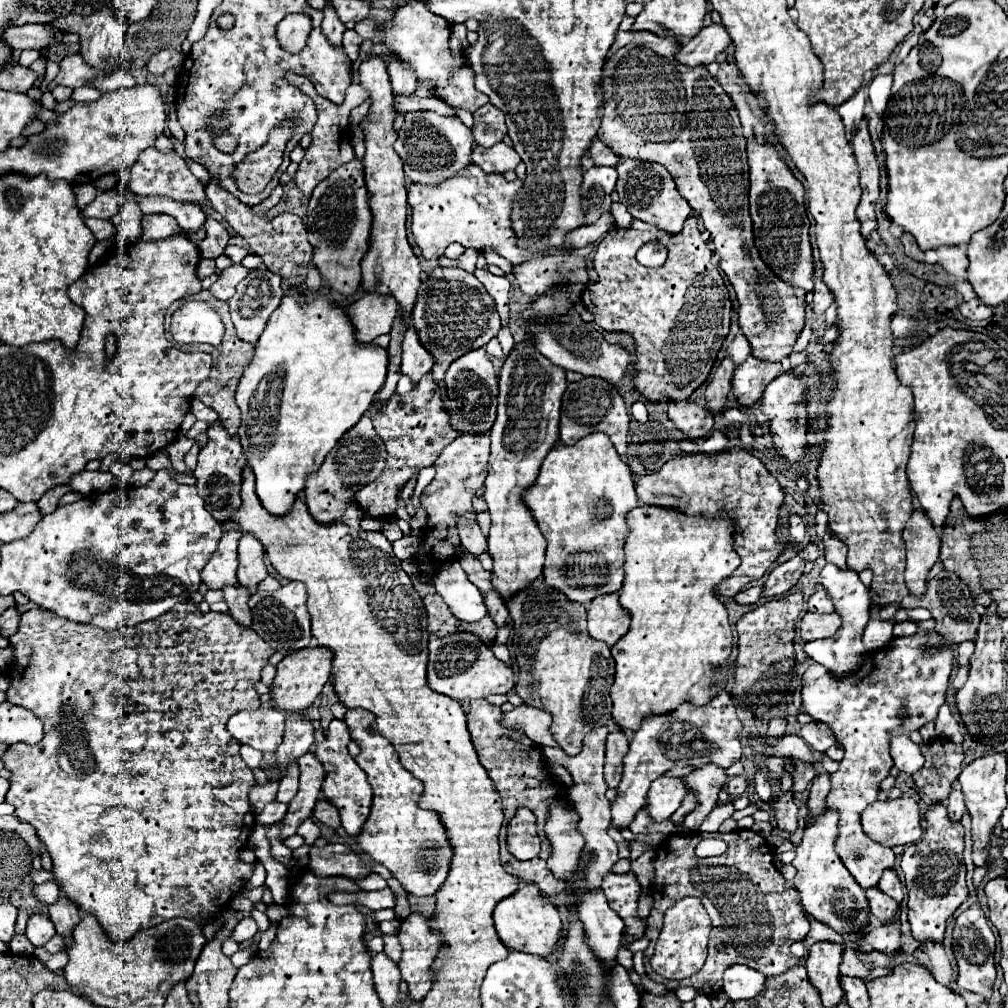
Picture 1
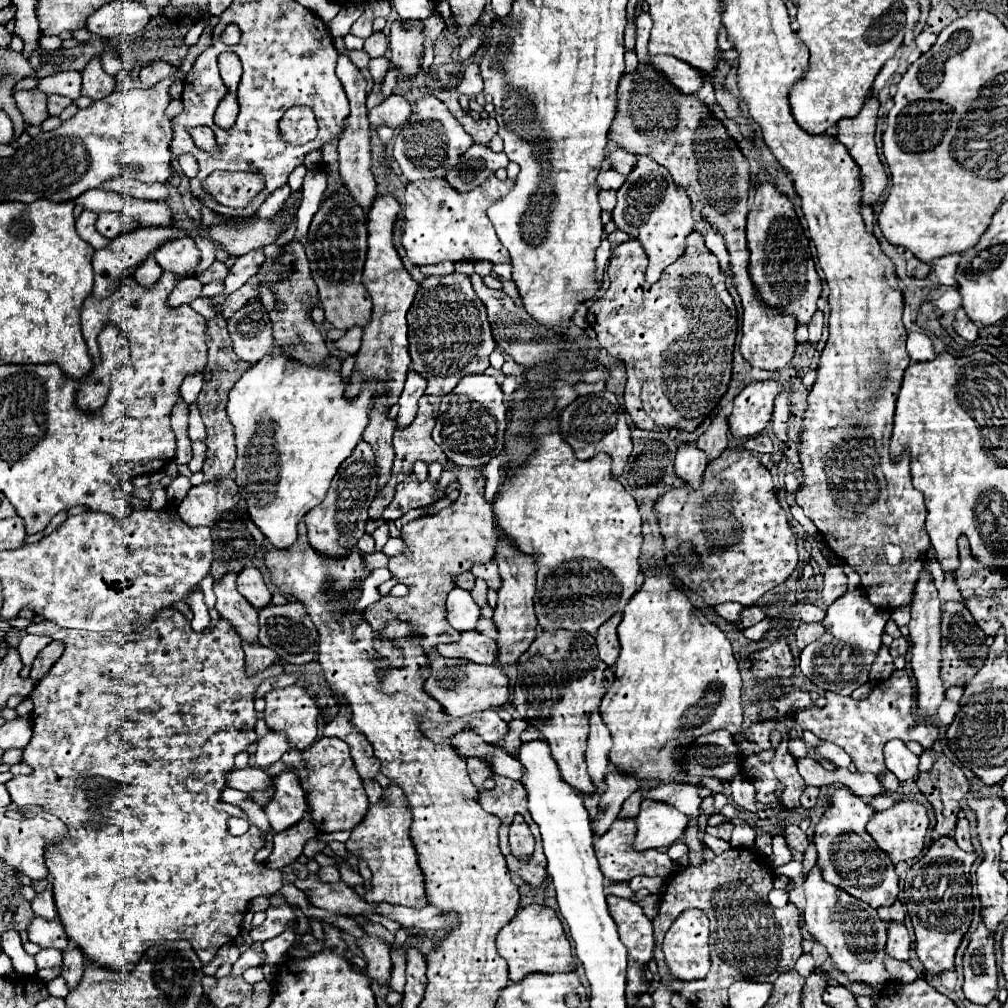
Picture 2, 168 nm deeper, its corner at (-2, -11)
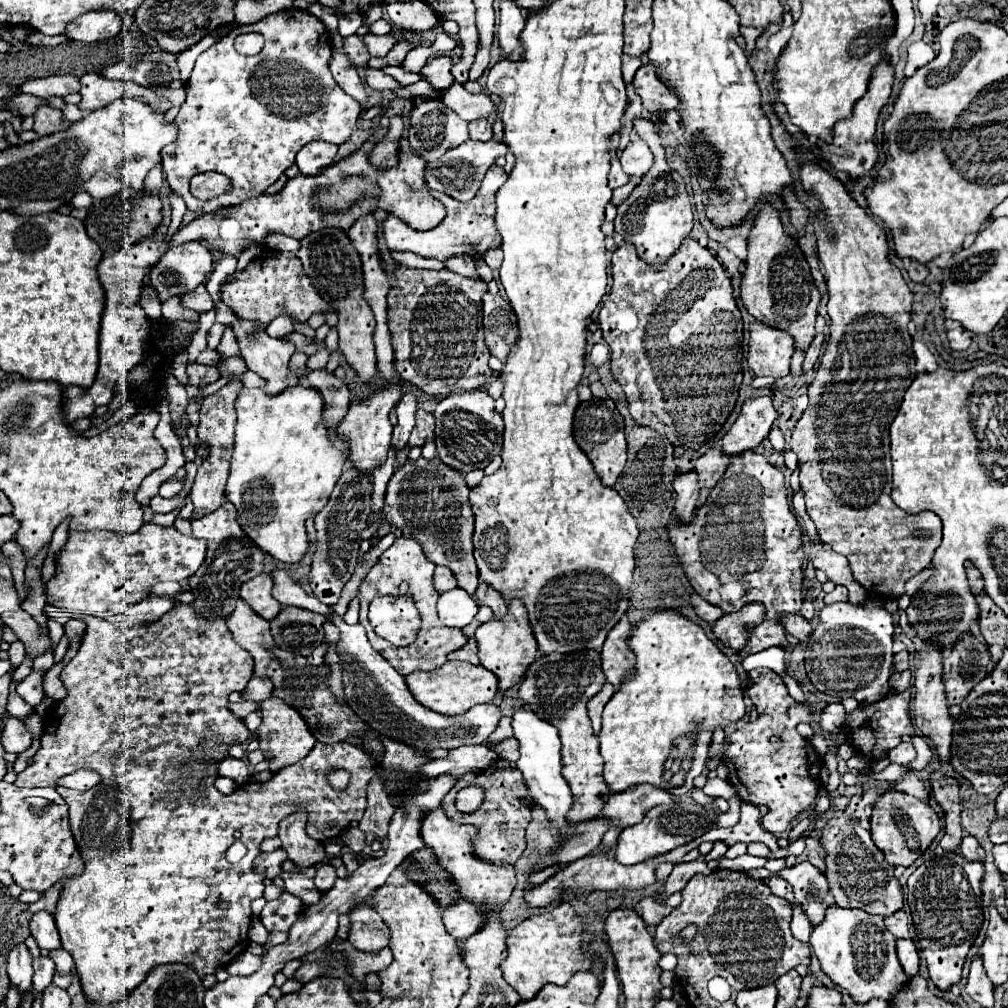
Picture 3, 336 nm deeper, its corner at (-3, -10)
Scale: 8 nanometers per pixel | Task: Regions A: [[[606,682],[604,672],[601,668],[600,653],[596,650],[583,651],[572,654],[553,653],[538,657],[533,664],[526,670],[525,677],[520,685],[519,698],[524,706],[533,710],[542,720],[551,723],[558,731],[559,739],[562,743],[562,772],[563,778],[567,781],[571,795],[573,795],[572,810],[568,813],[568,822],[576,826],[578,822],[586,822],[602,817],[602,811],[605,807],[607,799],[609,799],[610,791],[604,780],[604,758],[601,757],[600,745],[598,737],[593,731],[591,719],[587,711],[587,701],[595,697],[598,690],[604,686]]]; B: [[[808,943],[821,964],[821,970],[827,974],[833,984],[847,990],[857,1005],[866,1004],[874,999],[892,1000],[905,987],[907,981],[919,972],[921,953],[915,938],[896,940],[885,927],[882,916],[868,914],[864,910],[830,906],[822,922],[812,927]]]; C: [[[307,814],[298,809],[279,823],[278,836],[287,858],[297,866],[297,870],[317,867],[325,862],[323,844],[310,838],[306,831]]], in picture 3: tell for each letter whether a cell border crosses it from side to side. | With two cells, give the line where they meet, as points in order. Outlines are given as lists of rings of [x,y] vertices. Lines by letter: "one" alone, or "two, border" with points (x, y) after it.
A: one
B: two, border (896, 940), (896, 955), (902, 969), (910, 977)
C: one

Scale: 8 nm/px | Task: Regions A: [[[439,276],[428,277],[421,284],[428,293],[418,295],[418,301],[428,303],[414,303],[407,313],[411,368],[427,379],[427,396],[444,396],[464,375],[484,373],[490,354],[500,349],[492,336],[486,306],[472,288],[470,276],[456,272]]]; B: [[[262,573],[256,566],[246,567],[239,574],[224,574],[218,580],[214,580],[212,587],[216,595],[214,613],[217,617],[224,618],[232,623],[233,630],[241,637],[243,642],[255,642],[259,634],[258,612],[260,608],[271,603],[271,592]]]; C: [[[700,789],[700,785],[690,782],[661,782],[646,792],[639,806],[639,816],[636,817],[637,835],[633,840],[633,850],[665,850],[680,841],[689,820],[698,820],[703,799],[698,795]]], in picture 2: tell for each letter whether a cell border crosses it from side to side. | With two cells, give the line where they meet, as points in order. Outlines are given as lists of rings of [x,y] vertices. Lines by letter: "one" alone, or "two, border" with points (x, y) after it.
A: one
B: two, border (237, 574), (236, 589), (257, 609)
C: two, border (644, 798), (656, 799), (672, 804), (689, 819)

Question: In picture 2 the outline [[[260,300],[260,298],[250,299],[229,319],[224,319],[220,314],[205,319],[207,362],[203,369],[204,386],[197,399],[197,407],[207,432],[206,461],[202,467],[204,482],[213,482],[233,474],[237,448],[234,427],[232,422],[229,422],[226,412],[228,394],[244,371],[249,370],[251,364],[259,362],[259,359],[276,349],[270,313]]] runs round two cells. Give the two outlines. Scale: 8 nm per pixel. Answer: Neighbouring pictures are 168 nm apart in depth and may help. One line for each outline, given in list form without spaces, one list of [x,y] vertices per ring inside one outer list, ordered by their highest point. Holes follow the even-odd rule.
[[[250,299],[227,319],[233,350],[251,364],[276,349],[270,313],[260,300]]]
[[[220,314],[214,315],[211,319],[205,319],[206,331],[205,342],[207,346],[207,362],[203,369],[204,386],[197,399],[197,407],[200,410],[202,422],[206,426],[207,437],[205,445],[206,461],[202,467],[204,482],[213,482],[216,479],[223,479],[231,476],[234,464],[237,459],[237,448],[235,433],[232,422],[229,422],[226,412],[228,394],[236,385],[238,379],[249,370],[251,363],[240,359],[233,350],[230,334],[228,332],[227,319]]]

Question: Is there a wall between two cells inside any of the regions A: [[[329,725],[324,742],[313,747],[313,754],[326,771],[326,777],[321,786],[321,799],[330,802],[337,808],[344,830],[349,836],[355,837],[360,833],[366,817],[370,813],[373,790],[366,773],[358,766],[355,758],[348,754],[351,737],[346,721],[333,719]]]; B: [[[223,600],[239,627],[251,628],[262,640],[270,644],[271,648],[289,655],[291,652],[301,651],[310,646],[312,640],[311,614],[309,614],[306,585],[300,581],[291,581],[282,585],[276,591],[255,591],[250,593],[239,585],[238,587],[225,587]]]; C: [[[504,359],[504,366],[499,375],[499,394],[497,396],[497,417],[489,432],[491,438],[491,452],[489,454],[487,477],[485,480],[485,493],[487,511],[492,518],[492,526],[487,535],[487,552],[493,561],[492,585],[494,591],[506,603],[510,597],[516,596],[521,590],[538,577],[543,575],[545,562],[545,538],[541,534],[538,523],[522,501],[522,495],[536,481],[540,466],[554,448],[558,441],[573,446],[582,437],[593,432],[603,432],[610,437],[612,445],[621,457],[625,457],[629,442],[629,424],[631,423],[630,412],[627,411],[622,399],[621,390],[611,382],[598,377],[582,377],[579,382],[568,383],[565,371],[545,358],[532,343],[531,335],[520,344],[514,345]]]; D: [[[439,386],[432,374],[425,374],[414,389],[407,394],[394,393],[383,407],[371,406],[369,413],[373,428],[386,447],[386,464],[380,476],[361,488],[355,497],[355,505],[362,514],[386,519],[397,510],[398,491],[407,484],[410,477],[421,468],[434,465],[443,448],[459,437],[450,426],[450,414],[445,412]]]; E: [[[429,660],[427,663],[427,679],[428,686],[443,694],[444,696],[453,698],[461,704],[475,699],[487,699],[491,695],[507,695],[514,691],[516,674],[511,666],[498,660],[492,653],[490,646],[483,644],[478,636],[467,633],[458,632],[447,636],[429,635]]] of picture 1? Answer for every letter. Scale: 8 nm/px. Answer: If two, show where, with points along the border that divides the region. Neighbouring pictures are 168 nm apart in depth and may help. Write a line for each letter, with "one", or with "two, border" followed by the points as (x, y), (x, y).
A: one
B: two, border (251, 593), (247, 602), (252, 616), (251, 627)
C: two, border (569, 383), (560, 398), (559, 440)
D: one
E: one

